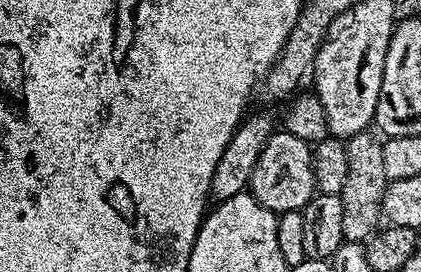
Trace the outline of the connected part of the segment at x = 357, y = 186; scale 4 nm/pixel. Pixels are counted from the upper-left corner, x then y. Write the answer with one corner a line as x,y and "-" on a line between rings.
366,132
351,136
345,142
345,151
347,152
347,184
343,184
340,192
343,200
343,236
346,242
364,243
378,233
382,225
381,201
385,195
385,187
389,185
391,179
383,169
383,142
376,133

